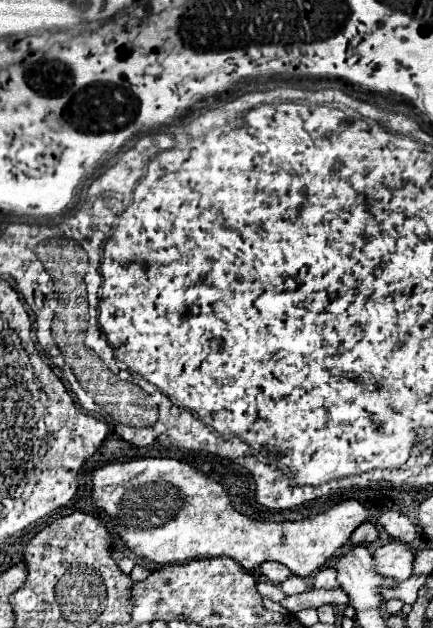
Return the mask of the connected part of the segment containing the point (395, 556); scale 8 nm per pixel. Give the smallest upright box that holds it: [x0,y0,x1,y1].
[374,540,414,580]

